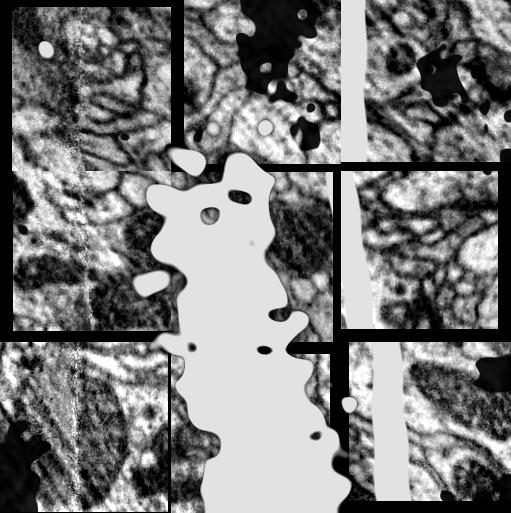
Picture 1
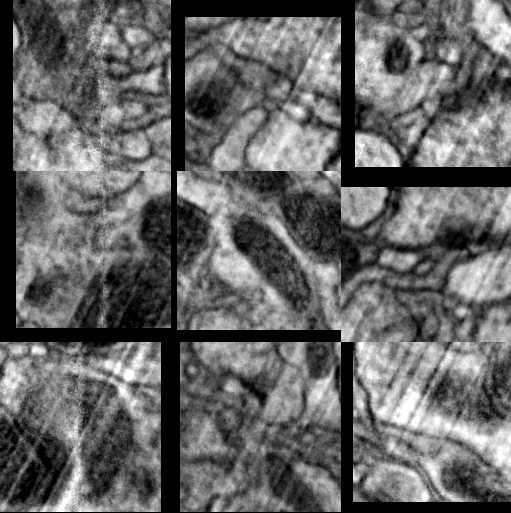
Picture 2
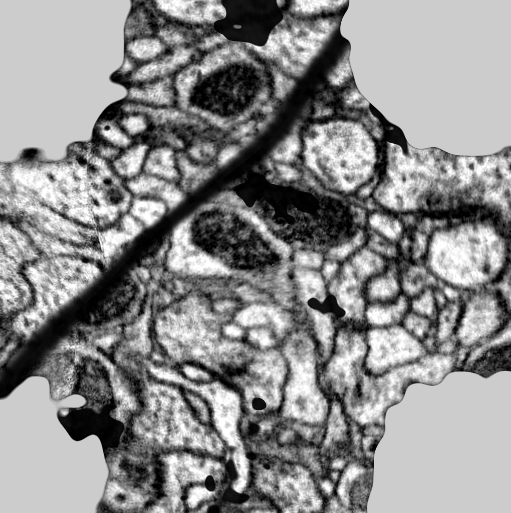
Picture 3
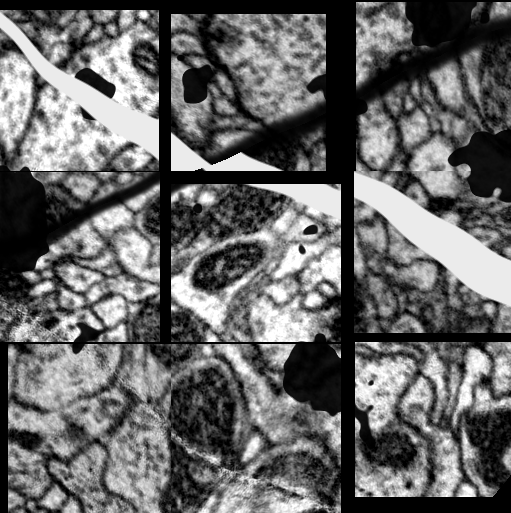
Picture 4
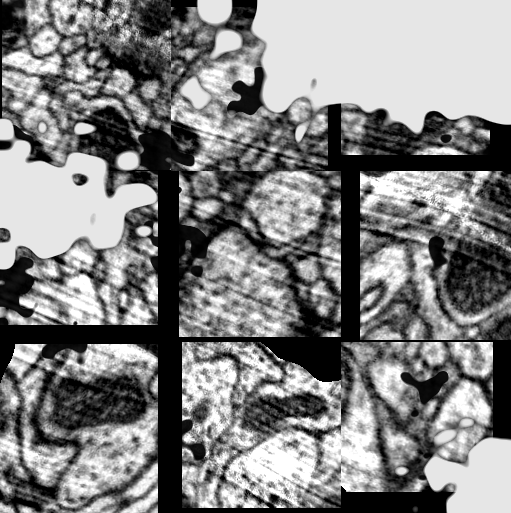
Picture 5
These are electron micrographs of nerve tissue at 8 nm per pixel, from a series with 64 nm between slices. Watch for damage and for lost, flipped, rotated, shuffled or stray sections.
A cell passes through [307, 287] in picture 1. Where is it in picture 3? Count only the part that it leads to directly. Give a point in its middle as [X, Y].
[314, 260]

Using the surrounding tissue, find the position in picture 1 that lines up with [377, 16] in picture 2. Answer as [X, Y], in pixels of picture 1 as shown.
[378, 14]

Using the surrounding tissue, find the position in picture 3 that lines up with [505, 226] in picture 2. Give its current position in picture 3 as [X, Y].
[483, 193]

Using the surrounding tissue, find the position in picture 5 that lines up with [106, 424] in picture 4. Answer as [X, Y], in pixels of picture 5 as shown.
[230, 424]

